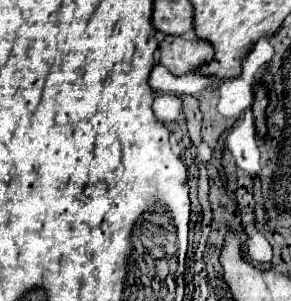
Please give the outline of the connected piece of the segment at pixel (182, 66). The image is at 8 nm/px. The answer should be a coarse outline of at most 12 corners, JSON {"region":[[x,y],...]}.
{"region":[[169,35],[159,45],[159,63],[173,75],[197,73],[211,63],[203,39]]}

